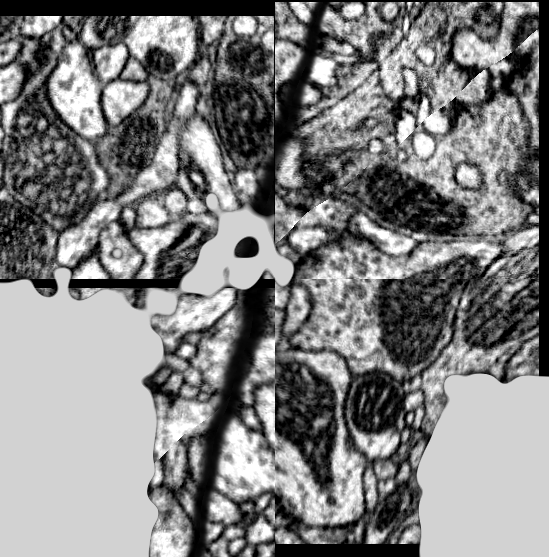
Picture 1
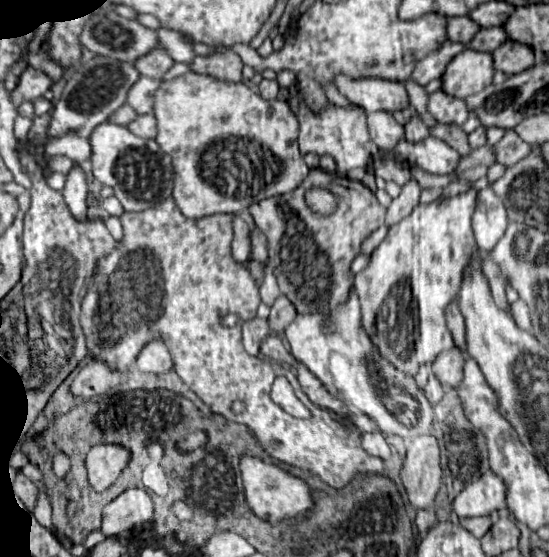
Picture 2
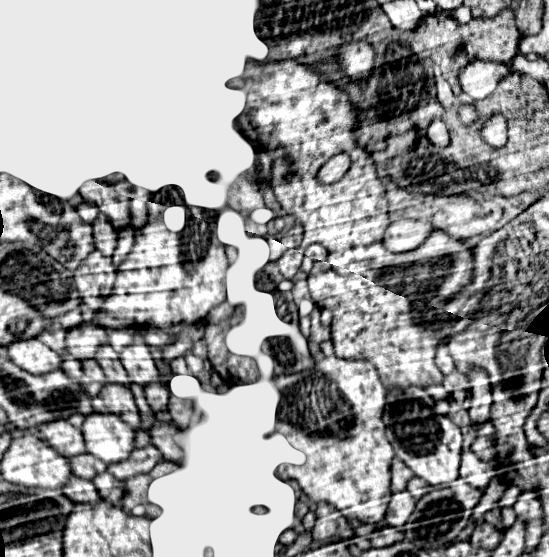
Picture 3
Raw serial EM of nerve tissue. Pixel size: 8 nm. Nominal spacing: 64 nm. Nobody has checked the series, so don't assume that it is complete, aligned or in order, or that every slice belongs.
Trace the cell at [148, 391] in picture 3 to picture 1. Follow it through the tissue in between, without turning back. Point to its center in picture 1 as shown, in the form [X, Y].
[175, 453]

